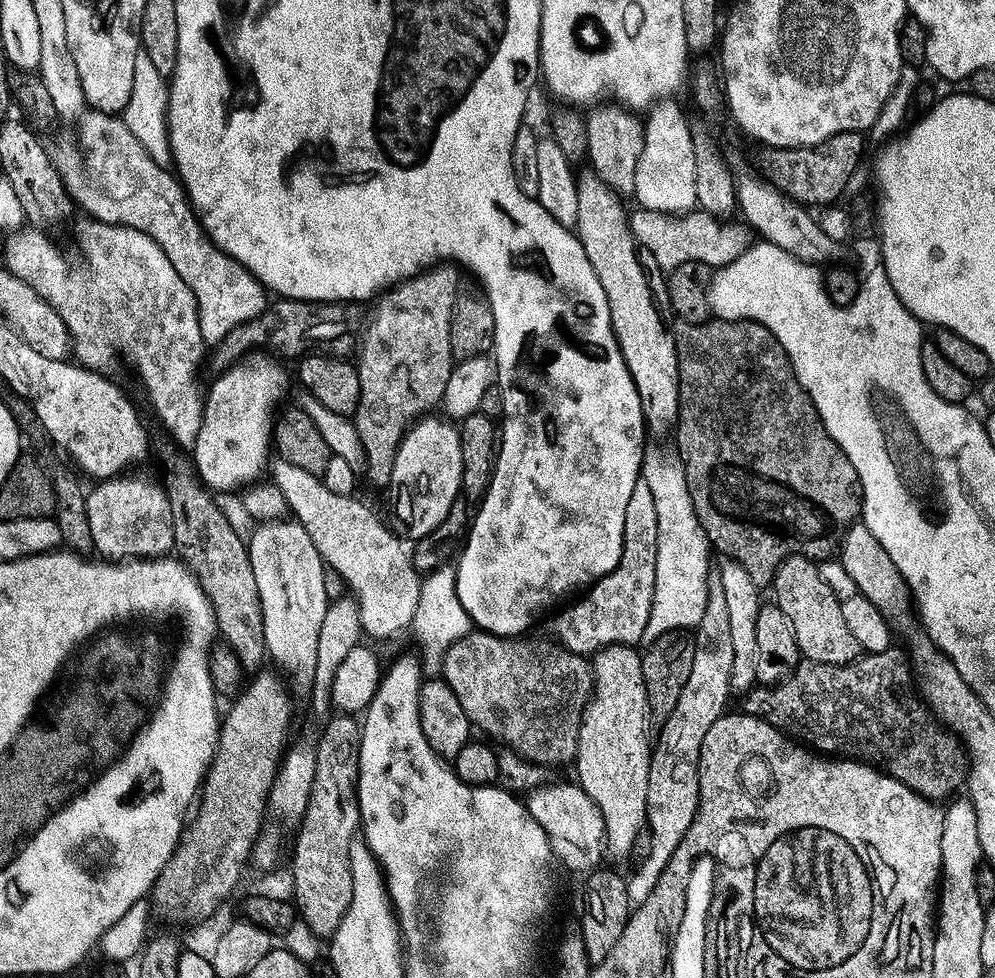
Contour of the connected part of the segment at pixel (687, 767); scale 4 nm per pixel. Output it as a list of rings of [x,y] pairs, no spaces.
[[[718,568],[709,569],[703,616],[695,627],[693,640],[695,650],[690,676],[682,688],[676,707],[661,723],[662,730],[652,748],[650,770],[647,772],[645,816],[651,828],[651,848],[645,859],[637,863],[634,874],[625,881],[626,897],[634,906],[648,900],[654,886],[660,881],[662,870],[669,864],[678,843],[696,818],[700,801],[697,767],[700,764],[702,740],[710,726],[724,714],[728,696],[732,694],[734,642],[731,641],[730,614],[727,612],[726,594],[723,593],[722,576]]]

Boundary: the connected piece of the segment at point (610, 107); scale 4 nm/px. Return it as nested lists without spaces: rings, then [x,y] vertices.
[[[616,102],[602,104],[597,116],[588,116],[588,154],[587,163],[596,177],[610,185],[612,190],[626,196],[635,193],[634,179],[637,173],[638,158],[644,145],[643,119],[633,111]]]

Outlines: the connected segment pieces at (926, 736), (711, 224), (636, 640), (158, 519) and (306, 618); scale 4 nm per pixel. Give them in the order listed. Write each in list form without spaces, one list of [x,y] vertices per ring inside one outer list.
[[[890,646],[885,652],[869,652],[847,662],[801,659],[800,663],[796,665],[796,669],[787,678],[792,681],[792,688],[784,688],[784,696],[788,696],[788,716],[796,716],[796,724],[800,724],[800,728],[796,728],[796,738],[799,738],[807,747],[815,750],[817,753],[839,754],[844,758],[855,758],[861,762],[871,762],[887,772],[888,775],[898,778],[906,786],[910,786],[920,796],[924,796],[933,802],[940,802],[943,801],[943,796],[949,795],[948,797],[951,797],[953,795],[951,792],[959,784],[961,787],[965,783],[966,769],[969,767],[970,760],[966,755],[963,743],[951,731],[946,730],[943,724],[937,721],[928,705],[924,703],[924,698],[918,691],[916,677],[909,657],[901,649],[900,652],[896,649],[896,646]]]
[[[641,208],[635,211],[629,215],[632,237],[652,254],[664,272],[671,272],[690,261],[705,264],[709,268],[726,266],[740,257],[752,242],[751,229],[738,220],[721,225],[715,221],[715,217],[696,210],[679,216]]]
[[[637,494],[632,497],[630,530],[624,534],[624,553],[619,566],[591,585],[577,604],[570,605],[557,618],[555,639],[569,651],[583,654],[595,654],[601,648],[613,646],[639,645],[654,598],[657,546],[658,510],[654,510],[654,502],[647,495]]]
[[[121,474],[111,480],[102,480],[95,485],[97,488],[87,493],[86,514],[90,522],[93,549],[101,552],[108,562],[139,562],[153,561],[164,558],[173,551],[174,518],[172,517],[171,500],[167,491],[152,480],[131,480],[128,474]]]
[[[285,518],[261,523],[257,528],[260,529],[247,541],[247,548],[261,600],[267,655],[284,664],[292,675],[290,684],[295,691],[297,688],[308,694],[318,658],[318,632],[330,603],[328,584],[324,581],[326,565],[299,522]]]

